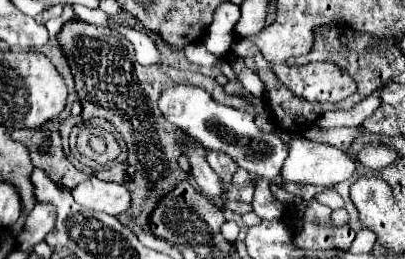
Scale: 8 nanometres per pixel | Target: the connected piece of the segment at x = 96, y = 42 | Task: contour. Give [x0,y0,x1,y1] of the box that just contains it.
[59,20,267,232]

